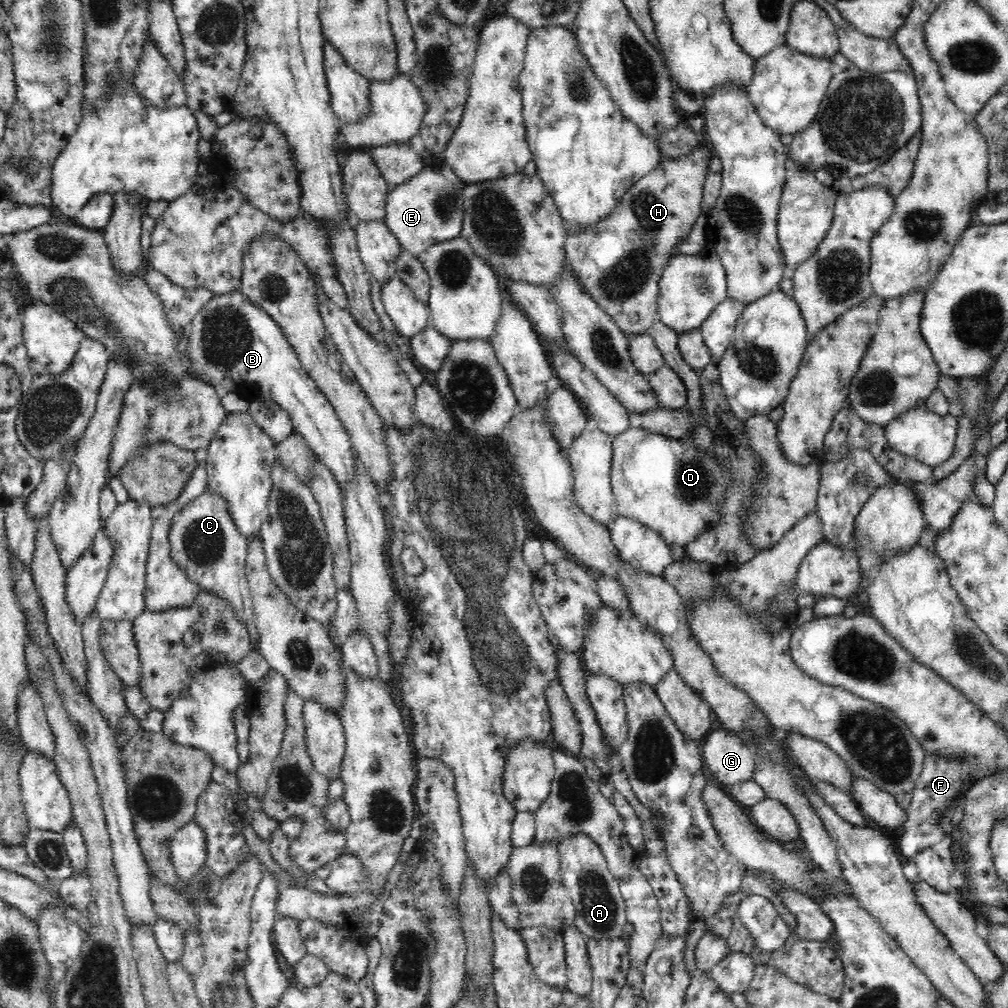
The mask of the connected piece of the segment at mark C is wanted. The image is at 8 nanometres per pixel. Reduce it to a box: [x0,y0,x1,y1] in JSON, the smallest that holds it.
[169,489,260,649]

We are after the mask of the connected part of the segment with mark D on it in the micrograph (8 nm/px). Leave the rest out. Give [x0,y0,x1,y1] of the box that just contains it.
[611,428,730,546]

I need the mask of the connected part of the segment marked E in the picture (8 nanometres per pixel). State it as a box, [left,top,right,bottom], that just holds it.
[385,166,465,258]

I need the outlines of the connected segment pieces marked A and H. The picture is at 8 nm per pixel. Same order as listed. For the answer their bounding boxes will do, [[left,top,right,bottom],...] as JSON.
[[557,832,627,939],[565,136,712,337]]

